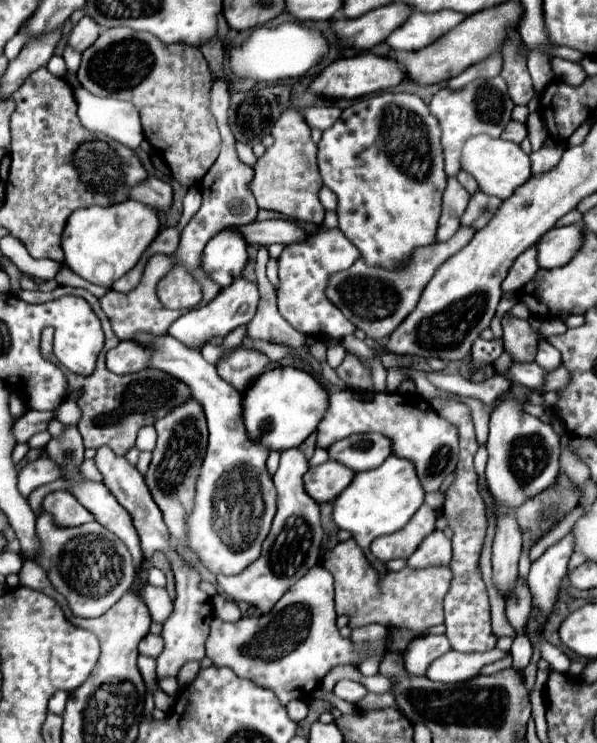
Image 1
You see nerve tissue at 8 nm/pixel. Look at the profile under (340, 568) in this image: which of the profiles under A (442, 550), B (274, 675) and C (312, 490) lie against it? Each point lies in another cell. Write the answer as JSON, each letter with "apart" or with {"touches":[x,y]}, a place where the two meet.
{"A":{"touches":[426,565]},"B":{"touches":[333,586]},"C":"apart"}

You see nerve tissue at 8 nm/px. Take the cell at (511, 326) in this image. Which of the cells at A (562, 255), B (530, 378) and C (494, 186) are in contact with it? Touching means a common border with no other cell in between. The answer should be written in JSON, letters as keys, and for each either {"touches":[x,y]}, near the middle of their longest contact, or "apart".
{"A":"apart","B":{"touches":[523,362]},"C":"apart"}

